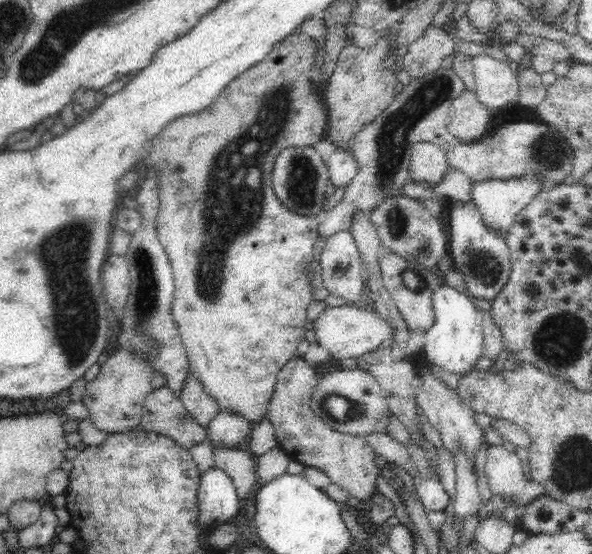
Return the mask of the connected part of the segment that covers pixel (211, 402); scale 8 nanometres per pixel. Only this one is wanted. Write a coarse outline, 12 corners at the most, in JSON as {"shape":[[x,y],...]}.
{"shape":[[188,367],[178,397],[205,428],[220,410]]}

